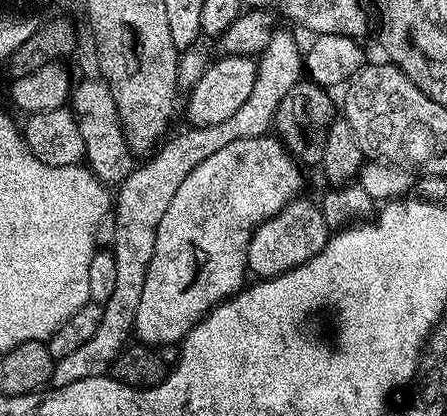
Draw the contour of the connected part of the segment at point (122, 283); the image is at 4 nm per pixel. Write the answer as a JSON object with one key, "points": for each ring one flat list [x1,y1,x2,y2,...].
{"points":[[282,28,275,29,270,43,262,49,257,59,258,75,256,84,252,84,252,96,240,104,236,116,228,116,228,120,220,120,215,126,196,126,186,128,179,138,171,137,157,149,143,164,135,165,129,174,123,177,116,190,116,201,112,206,112,222,114,218,114,246,112,253,116,260,116,288,112,296,102,306,100,328,96,328,92,340,88,344,76,348,69,356,57,359,54,364,54,386,76,384,76,380,101,378,113,367,116,356,122,347,131,341,134,334,136,308,140,308,140,295,144,293,144,276,148,276,148,264,152,264,152,252,156,244,156,232,160,228,160,220,164,220,164,212,168,212,168,204,172,204,172,196,184,184,188,172,196,168,196,164,204,164,208,156,220,152,232,144,232,140,248,140,261,138,273,127,274,117,280,108,280,100,288,96,289,90,304,78,304,54,298,51,298,42]]}

